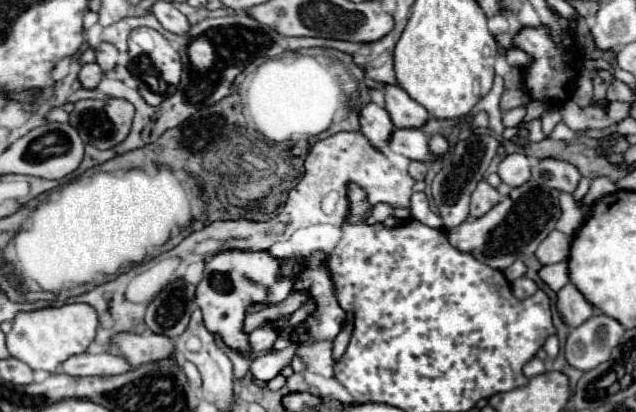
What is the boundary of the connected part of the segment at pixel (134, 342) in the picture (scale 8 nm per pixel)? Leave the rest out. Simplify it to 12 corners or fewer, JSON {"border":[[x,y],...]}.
{"border":[[117,334],[113,350],[135,368],[175,356],[161,334]]}

